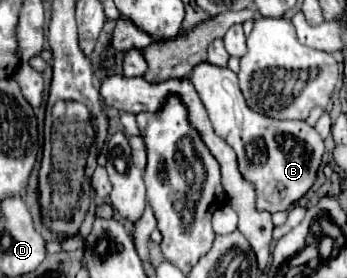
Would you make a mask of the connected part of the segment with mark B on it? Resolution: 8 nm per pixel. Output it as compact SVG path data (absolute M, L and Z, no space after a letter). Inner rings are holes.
M203 62L193 68L191 80L209 112L215 134L235 150L239 172L255 186L259 210L275 214L297 204L315 184L317 172L323 166L325 146L317 130L303 120L275 120L251 110L239 90L237 74L229 68Z

